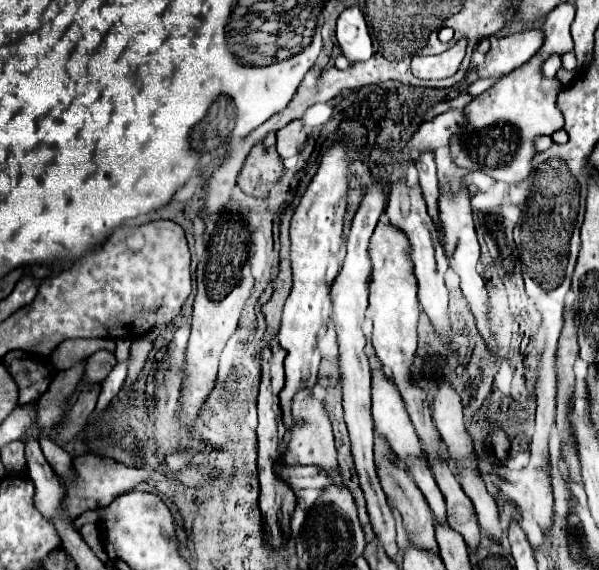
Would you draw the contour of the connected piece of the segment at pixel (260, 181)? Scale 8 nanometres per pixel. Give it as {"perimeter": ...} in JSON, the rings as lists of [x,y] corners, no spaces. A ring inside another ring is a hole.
{"perimeter":[[[257,143],[245,159],[245,165],[239,173],[237,185],[243,193],[265,199],[269,195],[269,187],[283,175],[283,161],[277,155],[275,147],[263,147]]]}

